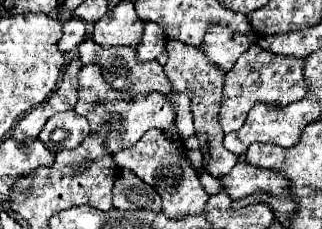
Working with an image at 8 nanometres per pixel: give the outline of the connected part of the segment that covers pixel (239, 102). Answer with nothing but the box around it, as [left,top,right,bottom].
[220,43,306,133]

